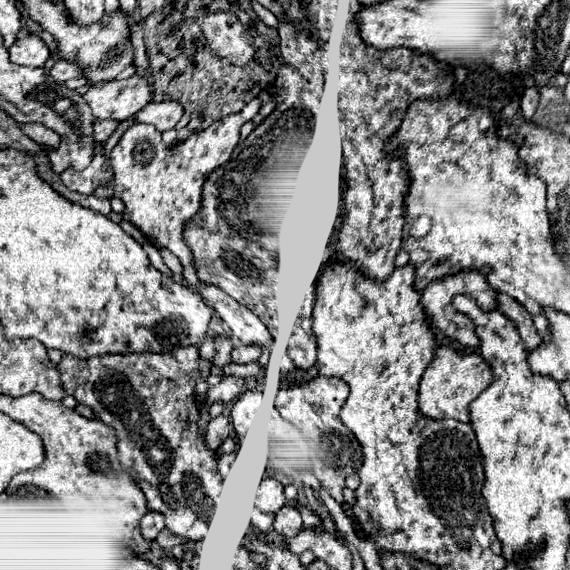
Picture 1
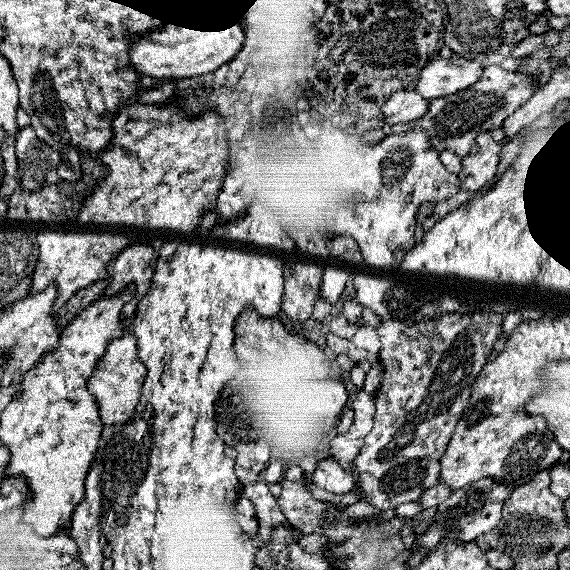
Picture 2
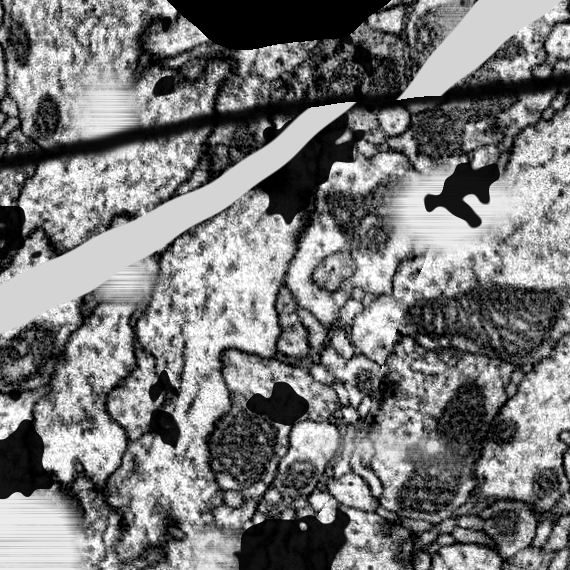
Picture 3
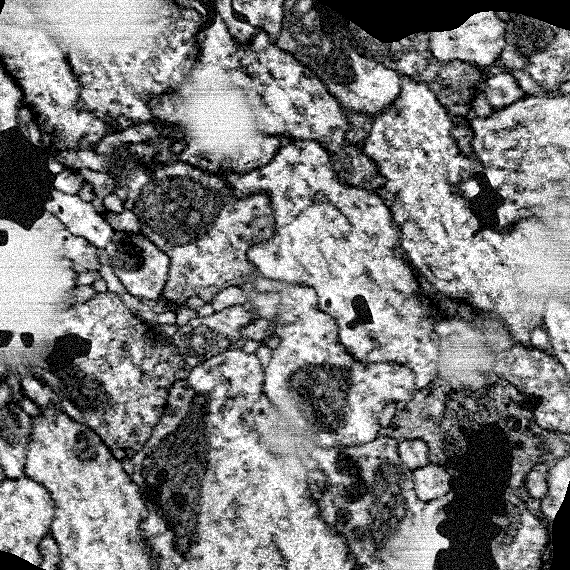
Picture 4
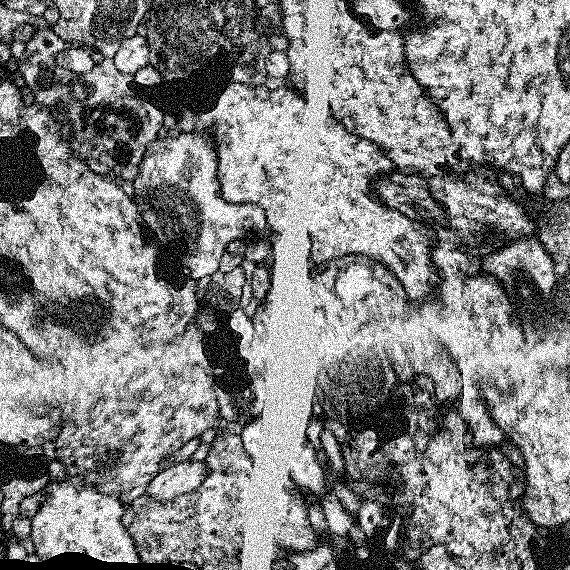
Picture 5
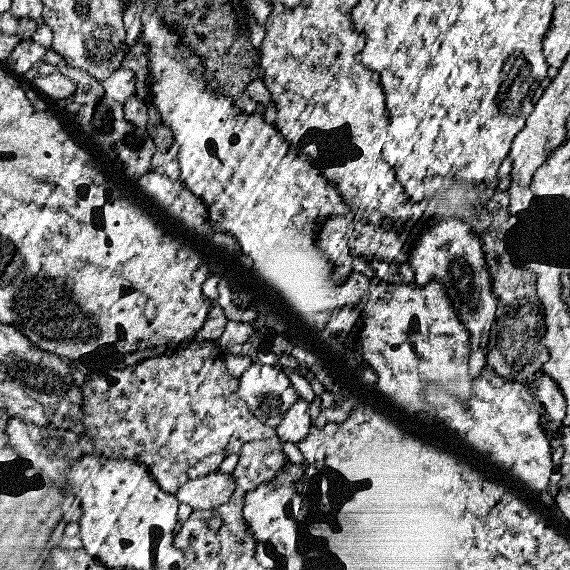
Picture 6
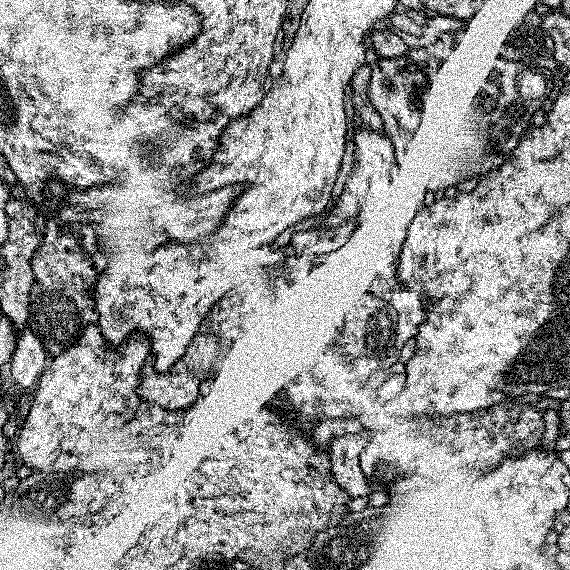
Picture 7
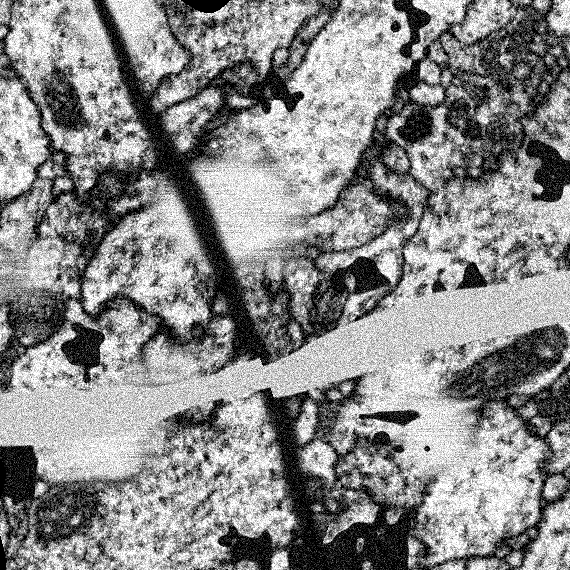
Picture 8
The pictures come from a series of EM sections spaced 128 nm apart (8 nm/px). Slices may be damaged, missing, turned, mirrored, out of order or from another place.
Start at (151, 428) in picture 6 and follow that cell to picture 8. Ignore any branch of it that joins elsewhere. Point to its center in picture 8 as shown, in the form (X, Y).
(394, 474)

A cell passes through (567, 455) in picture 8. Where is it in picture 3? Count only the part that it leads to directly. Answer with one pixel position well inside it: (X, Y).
(512, 525)

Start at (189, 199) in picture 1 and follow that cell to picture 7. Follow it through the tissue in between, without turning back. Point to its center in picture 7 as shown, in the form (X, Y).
(376, 188)

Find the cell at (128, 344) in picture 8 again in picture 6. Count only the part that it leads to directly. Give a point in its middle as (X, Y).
(499, 434)

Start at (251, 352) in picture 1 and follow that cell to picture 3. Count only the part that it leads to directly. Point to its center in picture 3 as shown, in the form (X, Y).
(359, 371)

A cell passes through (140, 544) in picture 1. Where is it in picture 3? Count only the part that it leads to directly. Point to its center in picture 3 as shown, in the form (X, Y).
(523, 461)

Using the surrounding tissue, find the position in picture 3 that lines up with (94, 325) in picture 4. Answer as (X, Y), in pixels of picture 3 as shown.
(396, 447)

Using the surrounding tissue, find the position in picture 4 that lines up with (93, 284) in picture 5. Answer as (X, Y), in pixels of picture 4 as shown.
(207, 464)

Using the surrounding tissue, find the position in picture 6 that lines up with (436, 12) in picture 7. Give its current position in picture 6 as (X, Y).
(95, 56)

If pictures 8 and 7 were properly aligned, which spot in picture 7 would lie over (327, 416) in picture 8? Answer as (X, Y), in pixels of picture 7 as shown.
(386, 388)

